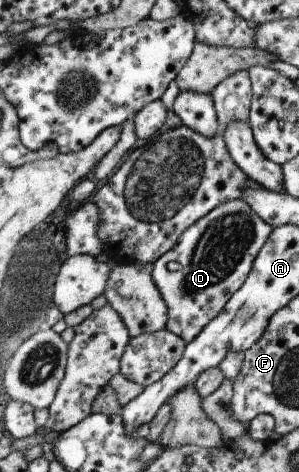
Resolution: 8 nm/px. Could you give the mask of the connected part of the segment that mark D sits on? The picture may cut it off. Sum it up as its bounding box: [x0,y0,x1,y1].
[149,199,273,344]

